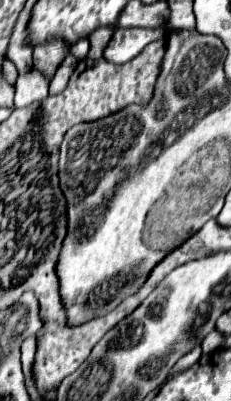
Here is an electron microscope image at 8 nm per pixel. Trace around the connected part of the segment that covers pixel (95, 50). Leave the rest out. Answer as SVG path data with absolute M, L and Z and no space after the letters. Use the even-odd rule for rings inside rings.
M98 28L98 30L94 30L94 34L90 36L90 52L88 52L88 56L90 58L102 58L102 50L108 44L110 36L112 36L110 28Z

